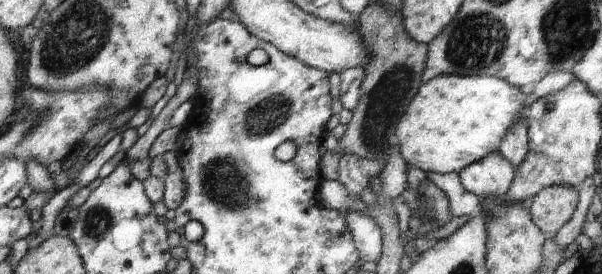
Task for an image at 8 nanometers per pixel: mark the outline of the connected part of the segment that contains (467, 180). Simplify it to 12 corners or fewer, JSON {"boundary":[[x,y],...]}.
{"boundary":[[500,152],[458,172],[474,196],[504,196],[514,168]]}

